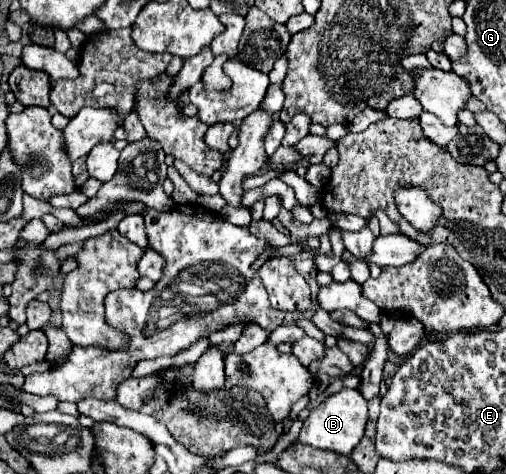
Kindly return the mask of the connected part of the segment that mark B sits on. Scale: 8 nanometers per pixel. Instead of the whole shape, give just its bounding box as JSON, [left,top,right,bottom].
[298,388,368,456]

